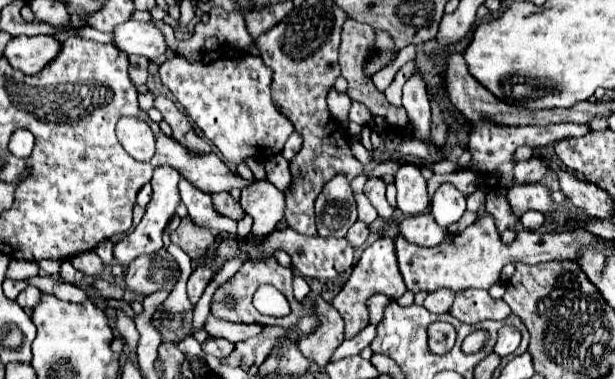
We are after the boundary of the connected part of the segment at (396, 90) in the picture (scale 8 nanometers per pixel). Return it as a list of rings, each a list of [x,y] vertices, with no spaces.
[[[406,63],[406,65],[396,73],[396,77],[394,77],[392,85],[384,91],[386,99],[388,99],[392,105],[396,105],[396,107],[400,107],[400,105],[402,105],[402,103],[400,103],[400,99],[402,99],[402,87],[404,87],[406,79],[408,79],[408,77],[412,77],[412,73],[414,73],[414,71],[416,71],[416,65],[414,65],[414,63]]]

